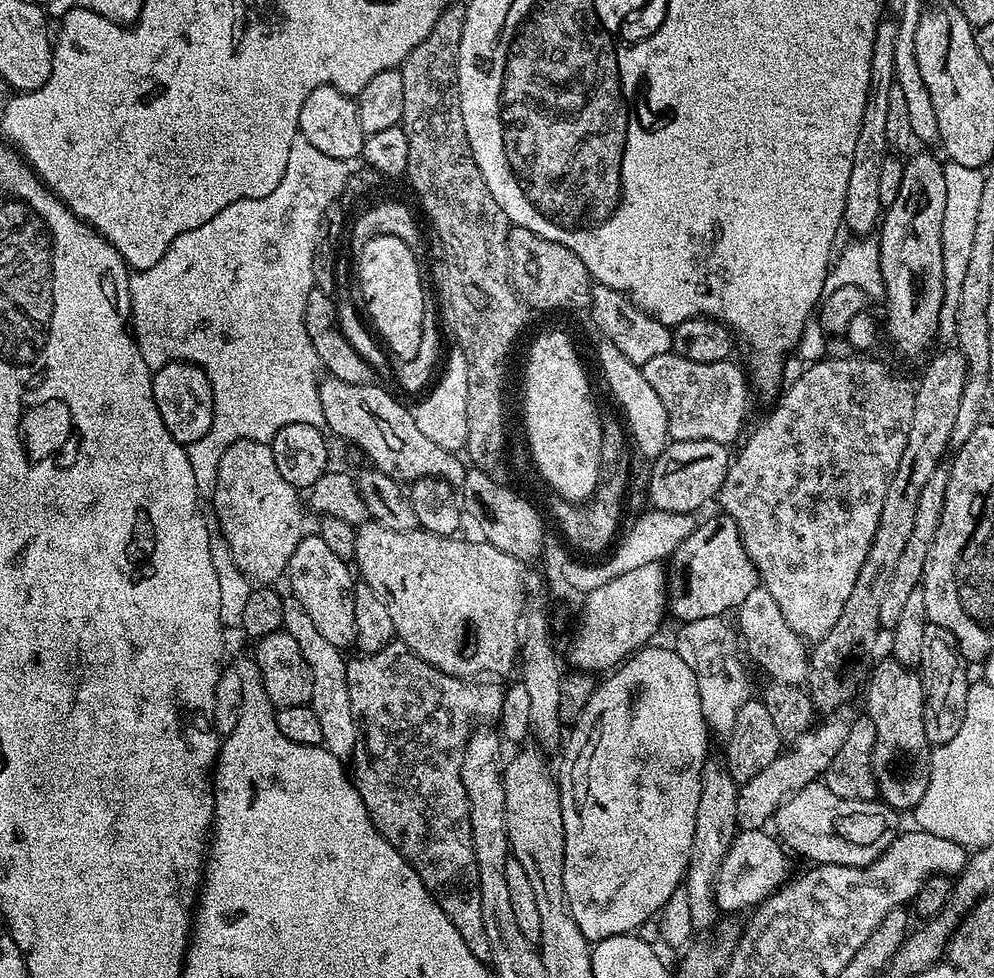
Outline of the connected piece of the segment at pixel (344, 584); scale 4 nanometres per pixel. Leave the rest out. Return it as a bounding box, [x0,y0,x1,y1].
[286,534,357,650]

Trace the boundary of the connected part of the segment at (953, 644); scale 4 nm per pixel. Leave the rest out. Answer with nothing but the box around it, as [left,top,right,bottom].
[918,623,970,745]

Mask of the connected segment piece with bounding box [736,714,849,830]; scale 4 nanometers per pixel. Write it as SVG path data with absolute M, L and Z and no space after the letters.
M832 714L827 717L825 724L817 723L811 730L804 732L796 740L791 741L792 748L781 751L774 758L770 766L759 771L750 778L749 781L741 783L736 789L736 827L740 830L754 830L755 828L764 828L765 825L775 817L776 811L784 805L788 797L794 795L798 790L802 790L807 784L815 784L823 777L824 772L830 766L830 762L834 762L834 754L838 754L838 749L842 747L842 742L846 742L846 734L848 733L849 721L843 720L843 715Z

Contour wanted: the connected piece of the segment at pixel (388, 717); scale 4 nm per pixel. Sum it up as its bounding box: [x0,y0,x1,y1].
[346,642,504,961]

